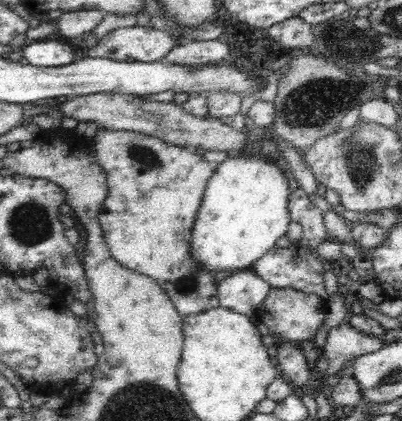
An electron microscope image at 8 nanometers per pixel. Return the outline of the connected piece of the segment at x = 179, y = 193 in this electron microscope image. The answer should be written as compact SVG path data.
M99 128L94 134L94 149L99 165L108 177L108 194L102 201L98 223L113 260L125 270L145 275L170 298L181 318L197 315L219 306L214 273L198 265L192 256L192 231L206 183L215 163L207 162L195 151L138 131Z

